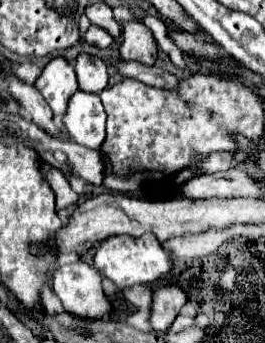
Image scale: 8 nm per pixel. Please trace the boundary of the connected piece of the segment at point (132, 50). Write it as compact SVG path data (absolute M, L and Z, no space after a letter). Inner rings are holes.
M137 20L125 22L119 58L125 62L137 60L145 66L153 66L157 58L157 44L155 44L151 30L143 22L137 22Z

